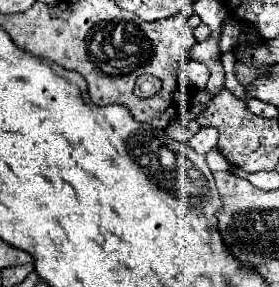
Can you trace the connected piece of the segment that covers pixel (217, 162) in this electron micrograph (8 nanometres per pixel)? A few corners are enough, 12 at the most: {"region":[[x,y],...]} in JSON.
{"region":[[211,150],[207,154],[207,164],[211,172],[229,170],[227,160]]}

